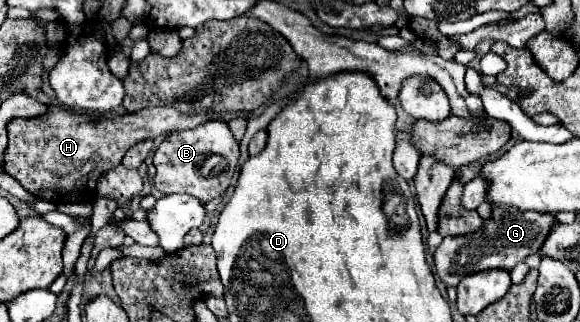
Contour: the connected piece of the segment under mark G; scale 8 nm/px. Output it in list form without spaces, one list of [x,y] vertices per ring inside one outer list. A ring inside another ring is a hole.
[[[496,208],[492,210],[492,220],[484,222],[484,226],[474,232],[460,238],[444,238],[444,242],[434,252],[434,266],[436,274],[446,286],[458,286],[458,282],[474,274],[482,268],[504,268],[512,270],[518,262],[522,262],[526,256],[538,252],[544,238],[548,236],[550,226],[554,224],[554,216],[550,214],[538,214],[538,212],[520,212],[520,210],[506,210]]]

